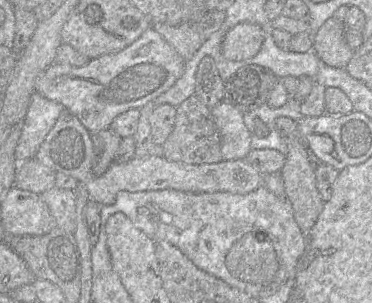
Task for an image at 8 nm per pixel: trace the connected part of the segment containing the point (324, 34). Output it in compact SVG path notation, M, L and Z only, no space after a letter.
M332 16L314 35L313 51L331 67L345 68L353 55L353 50L345 40L345 25L345 22Z

